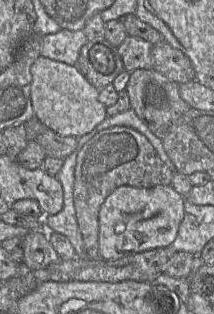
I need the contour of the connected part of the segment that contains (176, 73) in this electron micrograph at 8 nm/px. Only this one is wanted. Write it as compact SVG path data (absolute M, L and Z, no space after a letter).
M166 42L153 45L152 68L179 85L195 79L189 58Z

